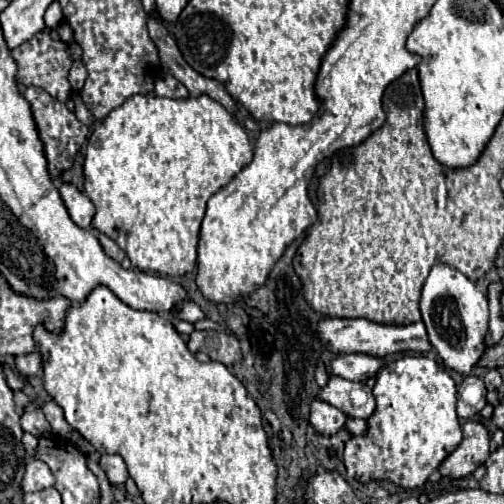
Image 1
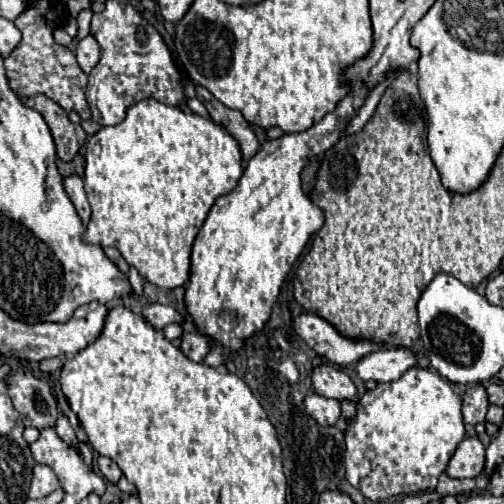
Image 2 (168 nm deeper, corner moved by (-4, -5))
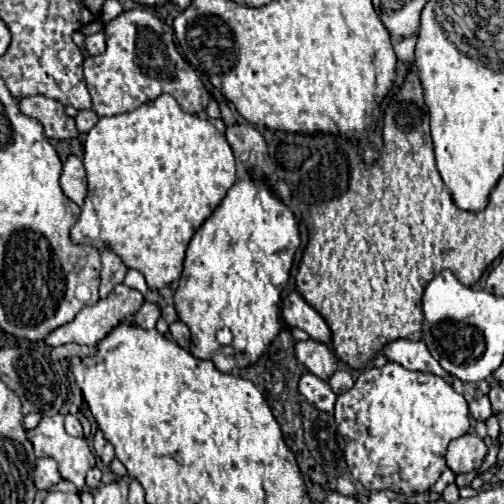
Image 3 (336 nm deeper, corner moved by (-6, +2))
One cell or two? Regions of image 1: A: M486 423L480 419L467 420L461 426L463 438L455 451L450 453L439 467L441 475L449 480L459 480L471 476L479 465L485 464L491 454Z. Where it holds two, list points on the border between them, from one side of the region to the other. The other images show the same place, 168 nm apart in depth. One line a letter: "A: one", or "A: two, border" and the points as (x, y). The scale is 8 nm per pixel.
A: one

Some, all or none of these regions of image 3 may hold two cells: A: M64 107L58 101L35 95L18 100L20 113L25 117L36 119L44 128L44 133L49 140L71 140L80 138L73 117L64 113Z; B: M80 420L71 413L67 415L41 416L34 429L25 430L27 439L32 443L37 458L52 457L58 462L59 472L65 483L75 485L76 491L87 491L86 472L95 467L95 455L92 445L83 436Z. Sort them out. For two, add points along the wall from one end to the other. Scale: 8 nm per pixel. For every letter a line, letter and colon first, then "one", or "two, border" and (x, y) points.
A: one
B: two, border (65, 415), (64, 429), (72, 436), (82, 436)

